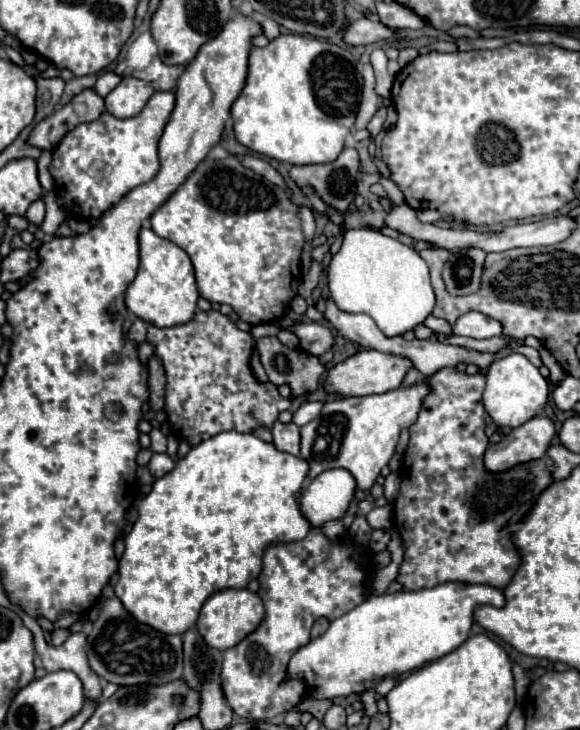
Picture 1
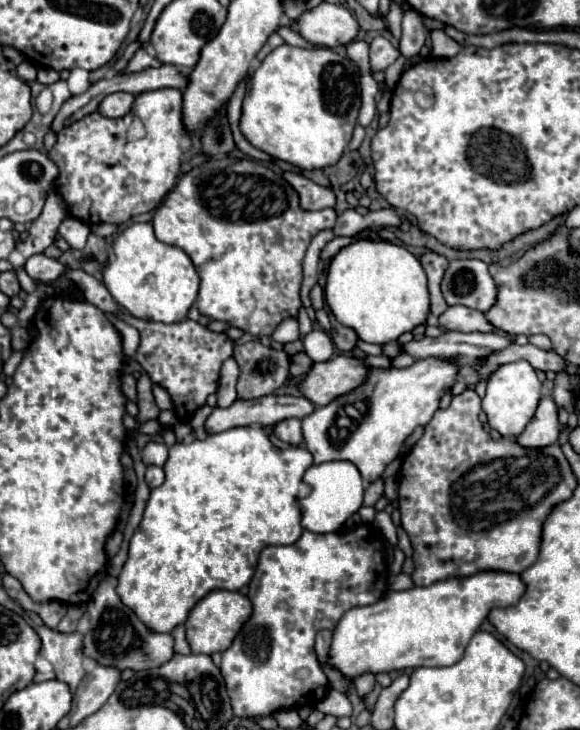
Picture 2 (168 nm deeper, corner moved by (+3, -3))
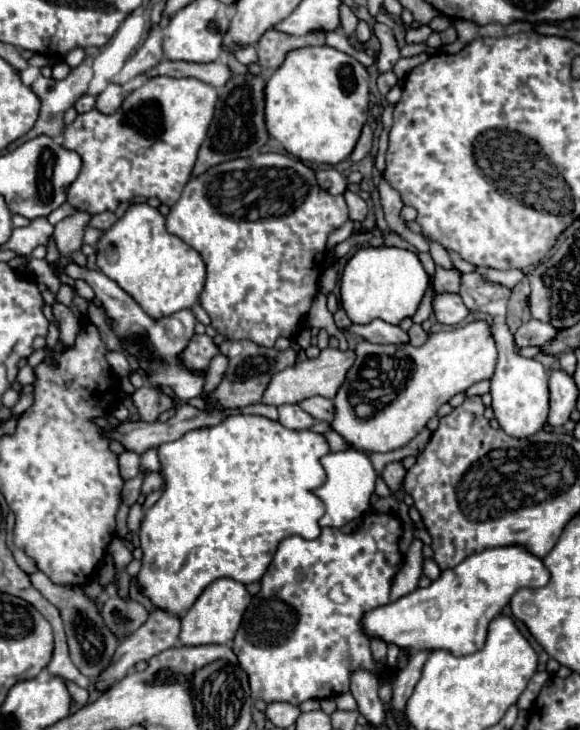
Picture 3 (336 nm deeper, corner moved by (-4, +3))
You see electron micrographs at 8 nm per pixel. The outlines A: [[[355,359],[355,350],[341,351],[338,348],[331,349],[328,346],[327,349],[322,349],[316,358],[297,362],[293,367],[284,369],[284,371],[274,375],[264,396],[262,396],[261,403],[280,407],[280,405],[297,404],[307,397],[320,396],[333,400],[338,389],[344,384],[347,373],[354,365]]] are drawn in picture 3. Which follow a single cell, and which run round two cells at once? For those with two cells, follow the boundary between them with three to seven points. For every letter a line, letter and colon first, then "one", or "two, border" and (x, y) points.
A: one

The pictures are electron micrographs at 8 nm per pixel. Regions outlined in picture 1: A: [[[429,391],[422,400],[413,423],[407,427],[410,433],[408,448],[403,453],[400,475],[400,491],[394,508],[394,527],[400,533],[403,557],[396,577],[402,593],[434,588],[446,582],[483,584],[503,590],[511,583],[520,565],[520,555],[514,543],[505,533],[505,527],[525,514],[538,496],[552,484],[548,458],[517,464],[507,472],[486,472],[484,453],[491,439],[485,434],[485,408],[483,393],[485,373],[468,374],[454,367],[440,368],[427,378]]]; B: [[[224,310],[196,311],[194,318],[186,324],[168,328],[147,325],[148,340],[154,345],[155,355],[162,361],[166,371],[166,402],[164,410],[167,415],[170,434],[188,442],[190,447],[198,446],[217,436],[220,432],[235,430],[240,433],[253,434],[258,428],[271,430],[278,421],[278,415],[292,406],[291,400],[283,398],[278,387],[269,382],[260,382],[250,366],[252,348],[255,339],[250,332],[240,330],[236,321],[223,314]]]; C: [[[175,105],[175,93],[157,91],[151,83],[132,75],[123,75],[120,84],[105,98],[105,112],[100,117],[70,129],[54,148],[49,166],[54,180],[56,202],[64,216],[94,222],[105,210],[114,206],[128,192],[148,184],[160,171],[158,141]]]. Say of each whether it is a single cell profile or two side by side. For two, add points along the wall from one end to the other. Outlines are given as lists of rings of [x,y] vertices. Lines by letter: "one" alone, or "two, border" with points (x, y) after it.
A: one
B: one
C: two, border (157, 91), (147, 100), (143, 108), (131, 117), (121, 118), (105, 111)

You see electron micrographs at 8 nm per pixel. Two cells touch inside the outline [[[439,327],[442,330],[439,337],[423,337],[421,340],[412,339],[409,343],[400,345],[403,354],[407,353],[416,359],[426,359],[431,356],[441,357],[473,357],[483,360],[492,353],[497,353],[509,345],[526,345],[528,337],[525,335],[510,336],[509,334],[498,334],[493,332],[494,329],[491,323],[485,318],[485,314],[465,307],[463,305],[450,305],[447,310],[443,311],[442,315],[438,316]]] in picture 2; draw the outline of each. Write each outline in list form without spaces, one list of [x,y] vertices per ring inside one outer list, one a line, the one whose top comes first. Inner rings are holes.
[[[450,305],[438,316],[439,327],[445,331],[463,333],[490,333],[494,329],[485,318],[485,314],[463,305]]]
[[[442,330],[439,337],[423,337],[421,340],[412,339],[409,343],[400,345],[403,354],[407,353],[416,359],[426,359],[431,356],[441,357],[473,357],[483,360],[492,353],[497,353],[509,345],[526,345],[528,337],[525,335],[510,336],[495,332],[463,333]]]

